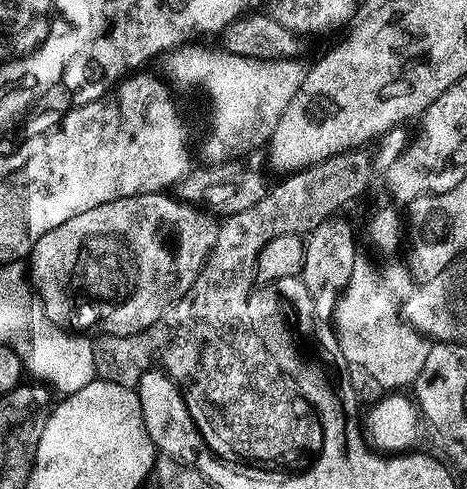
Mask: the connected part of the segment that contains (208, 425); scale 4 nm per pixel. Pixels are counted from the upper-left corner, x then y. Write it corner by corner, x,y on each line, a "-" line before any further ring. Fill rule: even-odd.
364,148
348,149
346,153
339,155
331,155
327,159
323,159
314,165
308,165
306,169
298,169
297,172
291,173
280,178
281,182
277,186
266,188
263,199
259,199
259,203
255,203
251,207
247,207
247,211
236,213
230,217
224,218
220,222
217,230
217,238
215,239
215,247
209,252
209,258
206,259
204,267
199,271
199,275
195,279
195,283
191,287
191,291
187,291
187,295
183,295
176,303
170,307
169,312
164,313
155,323
151,323
149,327
138,333
132,333
126,337
116,337
115,335
101,335
93,341
93,354
95,355
95,371
97,377
103,381
111,383
119,383
135,387
139,383
139,379
148,369
154,367
161,370
162,373
173,378
177,382
177,387
181,394
185,396
187,408
190,411
191,419
195,419
196,423
205,429
205,435
214,446
221,447
223,451
236,451
237,453
252,455
252,457
273,457
278,455
291,455
292,452
299,451
306,447
312,434
312,425
307,415
308,408
305,400
292,392
292,388
285,381
281,381
281,377
277,377
277,365
273,365
273,361
269,361
269,353
259,351
259,347
255,347
255,343
251,343
251,338
247,336
243,324
245,316
245,308
247,307
247,299
255,288
257,281
257,257
263,251
263,247
267,247
267,243
271,243
271,239
279,239
279,235
287,235
288,233
304,234
306,231
312,231
321,221
330,216
329,208
337,205
340,201
349,201
352,197
357,197
365,189
365,184
373,177
373,161
365,154

